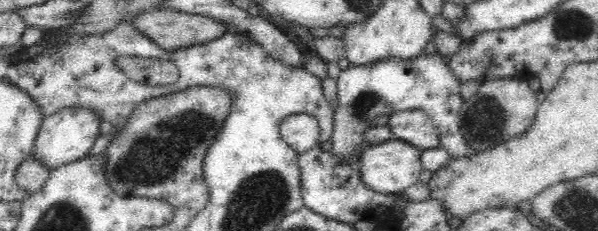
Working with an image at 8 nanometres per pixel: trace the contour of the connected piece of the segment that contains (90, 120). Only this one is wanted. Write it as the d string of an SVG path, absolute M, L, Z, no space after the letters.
M66 108L44 117L38 127L30 158L38 160L50 170L84 158L98 137L100 121L96 112L86 108Z

